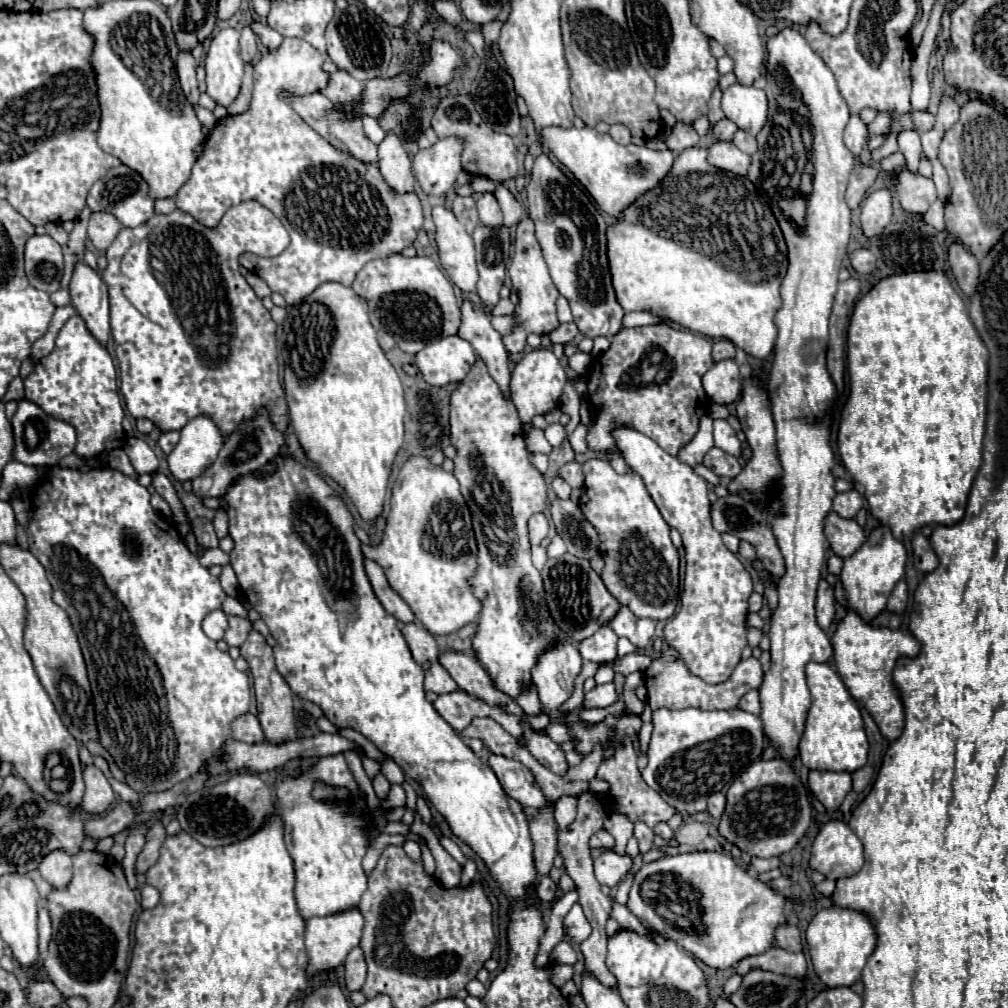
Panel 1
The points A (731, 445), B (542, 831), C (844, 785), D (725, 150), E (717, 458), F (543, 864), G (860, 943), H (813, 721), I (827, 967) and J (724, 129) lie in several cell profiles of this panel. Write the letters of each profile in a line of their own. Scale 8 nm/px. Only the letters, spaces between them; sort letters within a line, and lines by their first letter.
A
B F
C
D
E
G I
H
J

